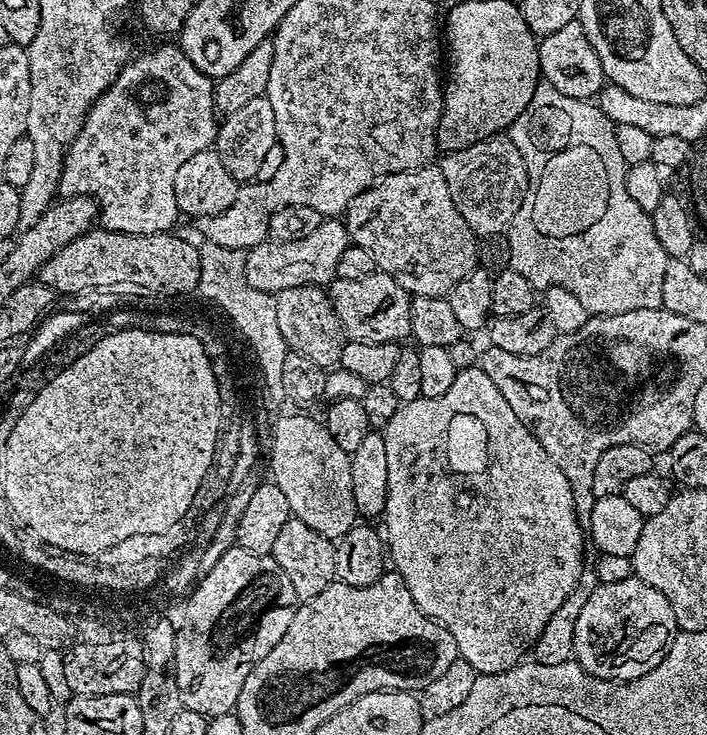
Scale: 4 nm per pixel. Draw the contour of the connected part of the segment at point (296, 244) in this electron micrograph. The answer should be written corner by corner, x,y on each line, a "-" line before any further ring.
326,218
322,226
318,226
314,234
306,234
306,238
298,238
294,242
269,239
247,249
244,269
250,284
269,294
311,284
328,286
336,280
338,260
342,258
342,254
346,254
349,243
347,223
340,218

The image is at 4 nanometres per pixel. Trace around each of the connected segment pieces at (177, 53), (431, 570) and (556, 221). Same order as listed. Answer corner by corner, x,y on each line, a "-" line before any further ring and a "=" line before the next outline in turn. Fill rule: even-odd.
175,43
164,44
135,60
136,57
124,65
117,80
88,111
84,127
64,158
59,195
92,197
96,201
99,223
109,232
156,236
159,232
171,233
176,219
181,219
182,213
174,198
174,178
178,178
178,170
182,170
186,158
209,151
216,143
216,89
212,77
202,74
=
472,366
472,368
461,367
456,373
456,378
453,385
450,386
450,390
442,397
421,398
409,404
401,404
392,420
383,427
382,435
386,442
386,459
390,466
388,498
382,523
384,523
385,529
383,528
383,531
386,533
386,552
390,557
391,567
406,582
406,586
418,606
418,610
422,610
422,614
426,614
432,620
437,620
442,626
446,626
446,630
450,630
450,635
454,637
454,642
456,643
458,656
468,662
477,674
485,676
486,674
502,674
508,670
514,670
514,666
522,663
525,657
531,653
532,648
538,640
542,638
542,630
546,630
550,618
554,618
554,614
565,607
563,604
571,598
572,591
579,586
580,575
584,572
584,540
586,544
586,532
585,529
584,532
580,529
580,520
576,517
578,505
574,502
572,491
570,490
570,482
566,482
566,474
562,470
562,466
558,466
558,462
554,462
554,458
550,458
550,454
546,454
542,442
538,442
538,438
534,438
532,431
520,421
518,414
514,414
514,410
510,410
510,402
506,402
506,398
502,398
502,394
498,394
498,386
494,386
494,382
490,382
490,378
486,378
486,374
478,366
=
542,82
534,90
532,105
512,124
510,139
518,146
518,152
522,155
528,169
540,168
540,173
537,176
535,173
534,183
530,188
530,207
527,211
522,210
516,216
511,228
506,233
508,256
512,259
511,271
522,274
522,278
530,281
533,289
536,290
555,287
570,290
570,294
574,294
574,298
578,298
578,302
582,302
582,306
586,306
586,310
592,316
629,315
661,307
662,284
663,279
666,278
666,266
670,257
666,254
666,250
662,250
662,242
658,242
658,234
654,234
651,215
644,212
642,206
638,206
638,202
634,202
634,198
630,198
630,193
626,190
626,174
629,165
624,163
622,154
618,154
616,125
612,123
612,120
606,118
606,114
602,114
602,110
595,103
578,98
566,98
566,94
558,94
558,90
554,90
554,86

